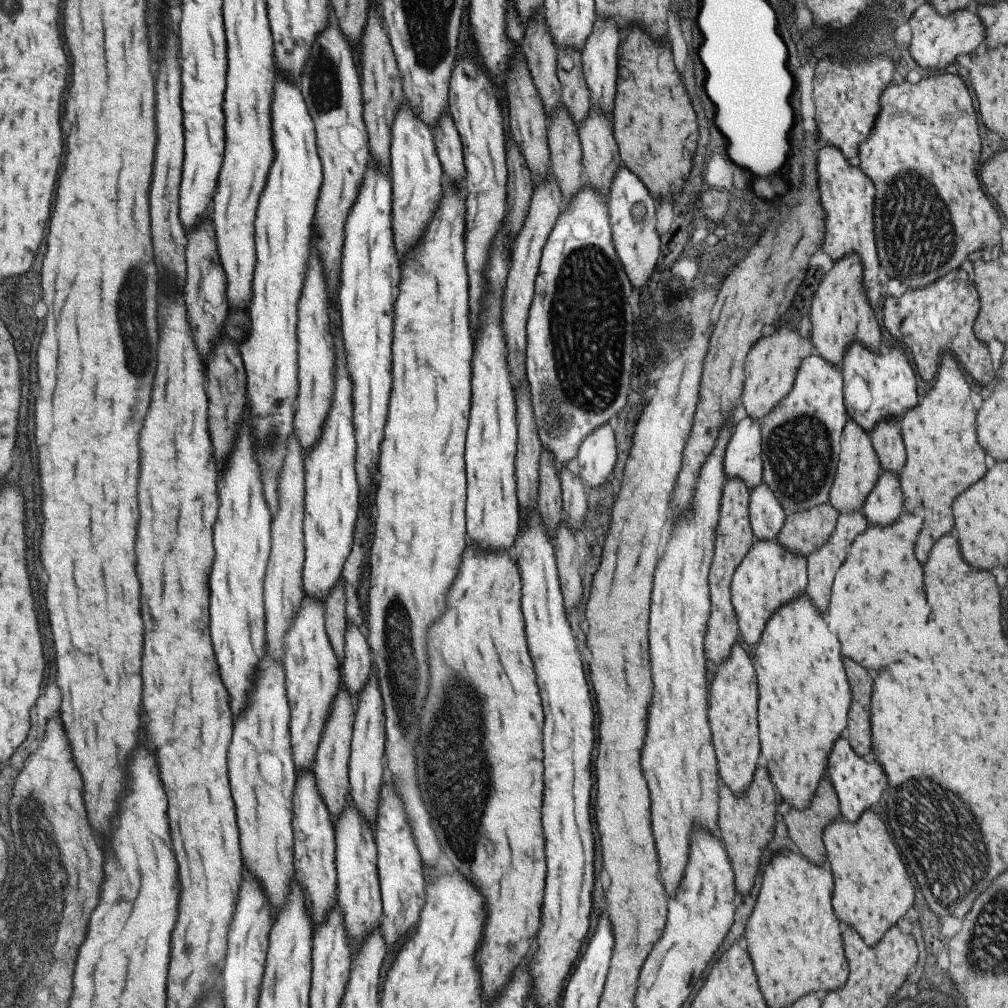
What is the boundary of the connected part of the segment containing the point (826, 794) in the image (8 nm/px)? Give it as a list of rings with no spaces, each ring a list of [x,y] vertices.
[[[827,776],[822,777],[817,790],[812,796],[810,805],[806,809],[800,811],[799,809],[788,809],[788,807],[784,807],[782,808],[781,813],[788,832],[788,837],[791,838],[793,844],[797,846],[802,856],[811,864],[815,864],[815,866],[821,867],[823,864],[827,866],[826,850],[822,843],[822,834],[824,828],[829,823],[841,818],[838,798],[836,797],[836,792],[834,791],[829,778]]]

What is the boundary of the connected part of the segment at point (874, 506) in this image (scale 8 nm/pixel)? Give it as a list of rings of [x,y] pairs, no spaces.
[[[881,472],[872,491],[862,504],[861,513],[869,525],[889,526],[901,514],[901,490],[898,477]]]

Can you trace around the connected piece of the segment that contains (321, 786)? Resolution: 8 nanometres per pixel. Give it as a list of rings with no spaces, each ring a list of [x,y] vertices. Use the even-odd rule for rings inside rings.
[[[338,687],[338,693],[332,702],[328,719],[325,721],[324,730],[317,745],[314,761],[312,762],[312,775],[317,792],[326,806],[332,825],[336,824],[342,811],[348,806],[348,758],[350,755],[350,740],[352,737],[352,722],[354,721],[354,704],[350,696]]]

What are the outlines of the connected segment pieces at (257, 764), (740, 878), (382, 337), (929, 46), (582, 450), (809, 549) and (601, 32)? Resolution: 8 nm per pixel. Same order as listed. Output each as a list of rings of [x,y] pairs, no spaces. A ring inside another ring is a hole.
[[[267,648],[261,662],[258,662],[257,676],[259,678],[255,680],[255,690],[249,696],[249,708],[233,722],[233,736],[229,742],[227,756],[227,774],[231,798],[235,802],[243,866],[263,886],[263,894],[271,904],[271,918],[275,918],[277,910],[287,900],[289,882],[293,878],[291,796],[295,776],[289,746],[290,708],[284,689],[284,669],[281,663],[268,656]]]
[[[757,768],[755,776],[753,776],[753,784],[747,788],[745,796],[741,800],[737,800],[725,786],[719,786],[719,836],[723,840],[727,858],[731,862],[731,870],[733,870],[733,878],[735,878],[735,890],[737,894],[749,894],[749,890],[753,888],[753,880],[755,874],[759,870],[759,858],[763,848],[767,846],[767,842],[773,836],[773,823],[775,822],[775,794],[773,793],[772,780],[769,778],[766,768]],[[733,800],[733,806],[731,806]],[[737,838],[739,838],[739,848],[737,848]],[[745,858],[745,862],[743,862]]]
[[[370,158],[368,162],[367,172],[365,172],[365,178],[363,178],[363,184],[359,188],[359,194],[357,194],[357,200],[353,204],[353,208],[349,210],[349,216],[347,216],[347,222],[345,222],[345,240],[343,240],[343,250],[341,250],[341,288],[339,288],[339,326],[341,326],[341,342],[343,342],[343,350],[345,350],[345,366],[347,366],[347,372],[349,372],[349,380],[351,380],[351,406],[353,406],[353,428],[355,428],[355,474],[357,484],[359,484],[359,500],[358,502],[367,502],[367,498],[373,496],[373,486],[375,486],[375,474],[377,474],[377,460],[379,460],[379,450],[381,450],[381,440],[383,440],[383,426],[385,426],[385,416],[387,416],[387,402],[389,402],[389,390],[391,390],[391,320],[393,320],[393,300],[397,298],[397,282],[399,282],[399,262],[397,262],[397,254],[393,250],[393,244],[391,244],[391,228],[389,228],[389,212],[391,212],[391,184],[389,184],[390,177],[383,176],[381,172],[377,172],[377,167],[375,163],[375,168],[373,168],[373,160]]]
[[[921,4],[908,18],[911,40],[908,52],[915,64],[927,70],[941,70],[949,66],[959,54],[971,56],[977,46],[983,42],[983,27],[976,14],[967,10],[953,12],[953,14],[939,16],[929,4]]]
[[[607,423],[591,431],[578,446],[574,461],[566,468],[578,476],[583,488],[595,489],[607,480],[615,466],[615,440]]]
[[[829,504],[786,517],[776,542],[786,551],[806,558],[824,546],[834,531],[839,513]]]
[[[596,16],[591,34],[587,37],[586,43],[580,52],[582,71],[589,91],[591,106],[594,105],[609,118],[611,118],[616,93],[615,76],[617,76],[617,48],[619,47],[619,34],[615,30],[613,20],[605,20]]]

